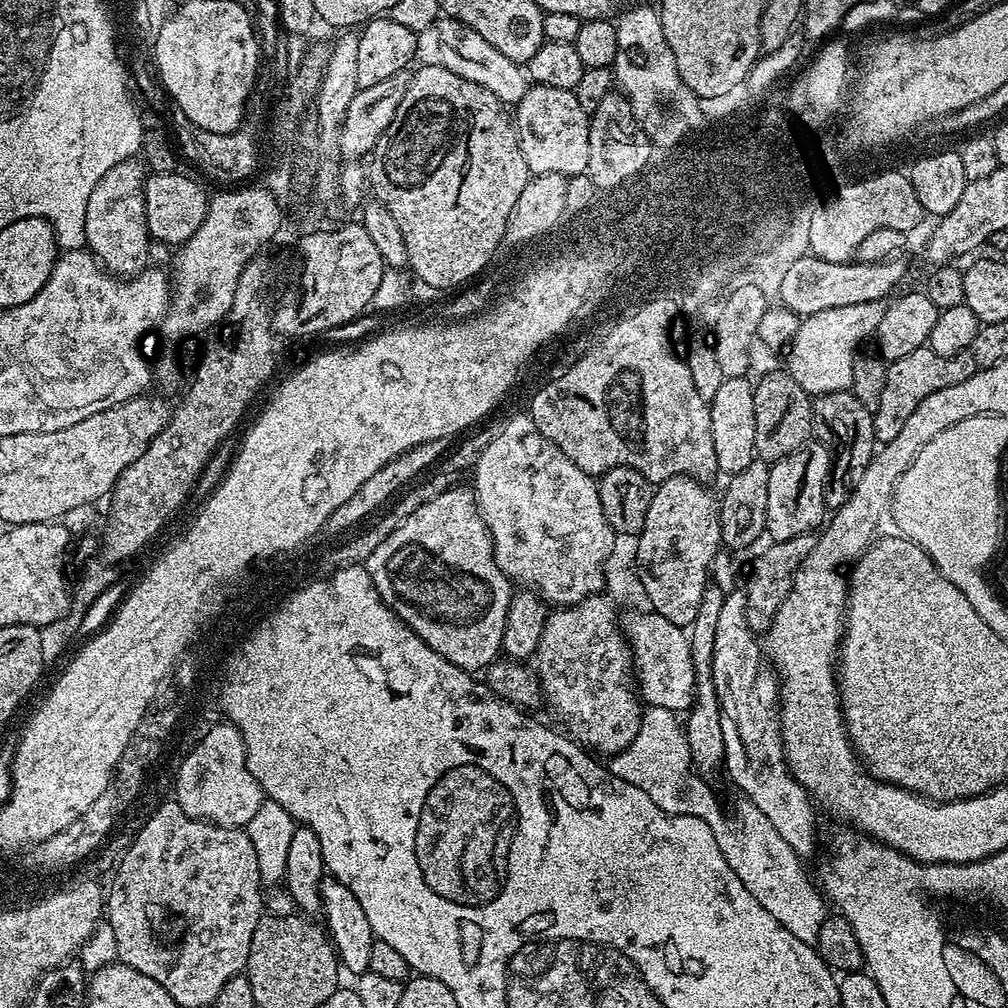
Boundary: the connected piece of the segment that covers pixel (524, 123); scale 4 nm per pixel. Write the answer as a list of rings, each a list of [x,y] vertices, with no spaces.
[[[533,83],[525,96],[514,106],[514,123],[516,133],[522,146],[522,158],[526,158],[526,166],[532,176],[542,174],[558,174],[562,177],[577,176],[579,172],[587,172],[590,162],[590,114],[582,110],[575,91],[554,86],[542,86]]]

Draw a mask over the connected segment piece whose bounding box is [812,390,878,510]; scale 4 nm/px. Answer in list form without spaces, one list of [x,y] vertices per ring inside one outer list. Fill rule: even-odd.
[[[851,390],[847,392],[831,392],[825,396],[815,397],[812,405],[815,423],[820,424],[836,439],[834,467],[831,484],[826,501],[829,509],[835,510],[844,505],[844,501],[852,495],[852,489],[862,478],[866,466],[878,451],[878,441],[874,434],[872,412]],[[840,451],[840,453],[838,452]]]

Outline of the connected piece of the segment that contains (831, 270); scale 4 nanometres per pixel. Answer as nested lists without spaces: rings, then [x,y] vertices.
[[[807,254],[794,262],[790,270],[783,275],[778,300],[781,305],[803,318],[810,314],[818,314],[818,310],[830,310],[834,306],[855,306],[858,302],[884,300],[897,291],[895,288],[903,280],[904,264],[900,258],[830,262]]]

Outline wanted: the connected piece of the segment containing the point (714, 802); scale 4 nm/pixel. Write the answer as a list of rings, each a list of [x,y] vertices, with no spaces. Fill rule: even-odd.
[[[649,707],[640,717],[640,729],[634,742],[630,742],[626,750],[617,752],[611,757],[610,770],[618,778],[643,788],[646,794],[650,794],[652,801],[659,808],[663,808],[669,816],[697,816],[705,820],[710,830],[714,830],[714,838],[726,862],[731,866],[732,871],[738,874],[738,878],[742,878],[746,890],[750,890],[750,894],[754,894],[754,898],[761,906],[770,914],[774,914],[774,918],[782,926],[786,926],[786,930],[790,930],[790,934],[794,934],[796,940],[815,945],[822,922],[830,915],[830,908],[821,889],[815,883],[812,885],[808,881],[808,876],[804,873],[805,861],[798,854],[794,854],[794,850],[790,850],[786,838],[782,838],[782,834],[774,830],[774,822],[770,822],[770,818],[766,818],[766,814],[762,814],[762,810],[758,810],[758,806],[752,804],[751,800],[741,799],[742,802],[737,806],[733,816],[724,813],[715,790],[704,781],[707,779],[699,771],[694,770],[688,734],[681,717],[675,711]]]

